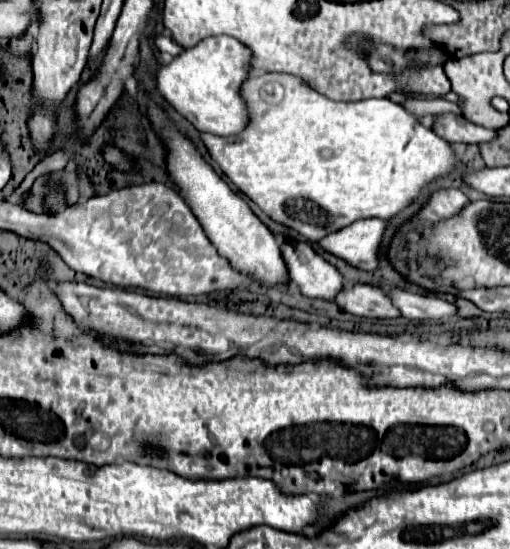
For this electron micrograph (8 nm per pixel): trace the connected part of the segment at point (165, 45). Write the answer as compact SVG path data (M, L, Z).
M159 34L155 36L155 46L161 54L167 54L167 56L177 56L181 54L181 46L175 46L175 42L171 40L171 36L165 36L165 34Z

